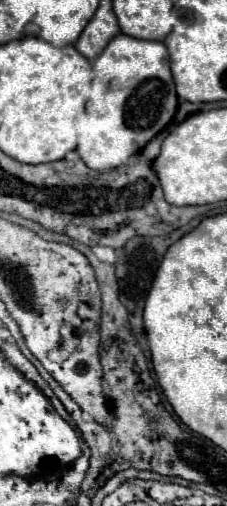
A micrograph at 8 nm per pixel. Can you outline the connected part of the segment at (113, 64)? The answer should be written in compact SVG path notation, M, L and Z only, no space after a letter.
M118 34L106 50L94 60L94 78L92 78L92 90L90 98L86 102L86 114L88 114L88 132L80 138L76 152L84 160L84 164L92 170L104 172L118 168L128 162L128 158L142 150L176 114L178 96L174 90L170 64L168 64L168 50L162 42L152 40L138 40L130 38L126 34Z

